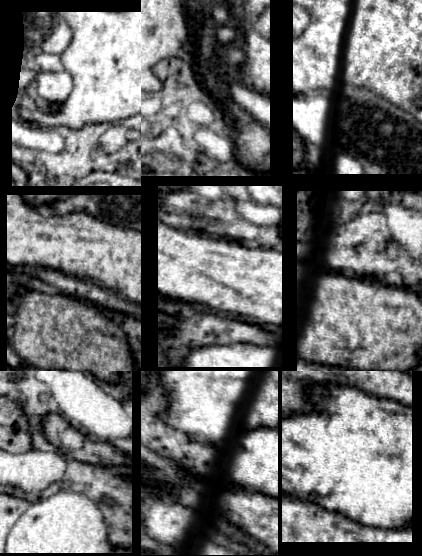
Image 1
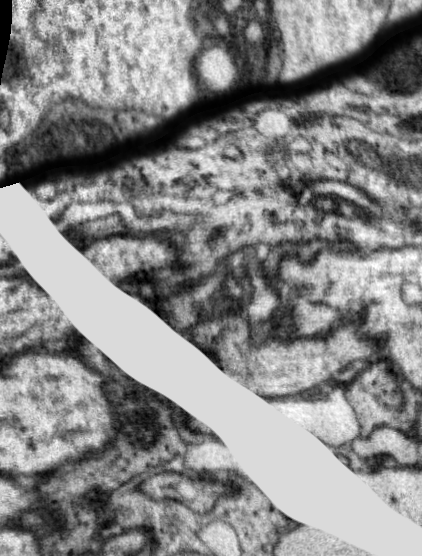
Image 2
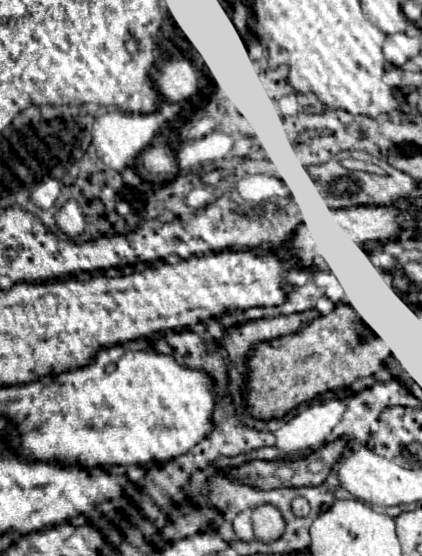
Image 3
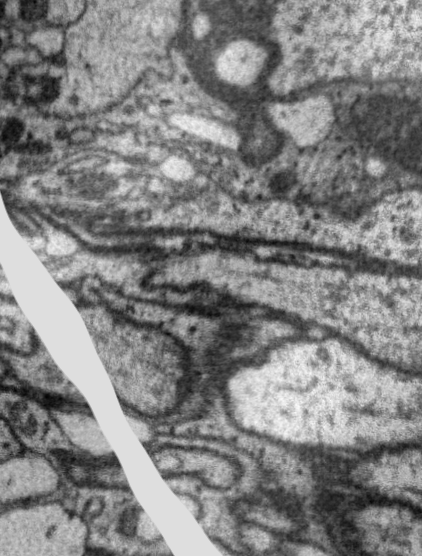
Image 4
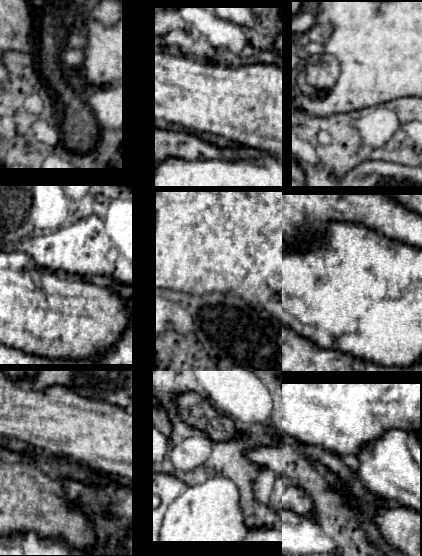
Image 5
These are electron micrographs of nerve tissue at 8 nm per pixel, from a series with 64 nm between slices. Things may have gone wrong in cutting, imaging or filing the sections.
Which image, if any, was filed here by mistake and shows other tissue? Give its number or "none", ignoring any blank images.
none

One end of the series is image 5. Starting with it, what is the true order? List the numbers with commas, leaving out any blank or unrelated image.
5, 1, 3, 4, 2

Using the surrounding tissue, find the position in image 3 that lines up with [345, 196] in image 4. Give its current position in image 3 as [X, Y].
[76, 215]

